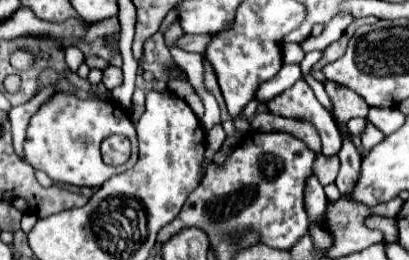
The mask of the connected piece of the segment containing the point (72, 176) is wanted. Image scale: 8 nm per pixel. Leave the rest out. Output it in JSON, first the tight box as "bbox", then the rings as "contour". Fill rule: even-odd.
{"bbox":[25,92,137,188],"contour":[[[55,92],[31,118],[25,138],[25,158],[35,170],[43,170],[51,180],[99,188],[111,176],[125,172],[135,166],[137,160],[137,136],[129,114],[115,102],[99,100],[79,100],[65,92]],[[111,134],[125,134],[131,140],[131,158],[117,168],[103,164],[101,160],[101,140]]]}

